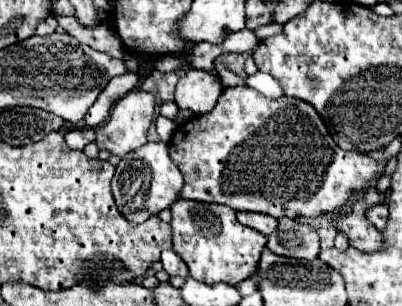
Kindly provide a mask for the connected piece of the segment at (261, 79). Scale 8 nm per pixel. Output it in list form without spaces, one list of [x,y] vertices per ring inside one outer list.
[[[256,73],[252,77],[246,79],[246,85],[256,89],[258,93],[262,93],[264,97],[270,97],[270,99],[276,99],[276,97],[282,97],[282,89],[278,87],[278,81],[272,79],[272,75],[266,75],[266,73]]]

